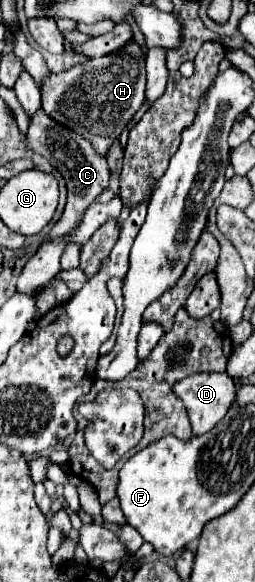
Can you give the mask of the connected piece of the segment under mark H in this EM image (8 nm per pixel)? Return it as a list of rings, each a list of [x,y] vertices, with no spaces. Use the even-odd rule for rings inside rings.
[[[128,43],[112,55],[100,59],[88,59],[74,65],[70,71],[50,73],[40,85],[42,109],[56,123],[76,131],[92,143],[92,147],[106,157],[112,143],[120,137],[124,127],[130,123],[134,113],[144,103],[146,87],[146,51],[136,43]]]

